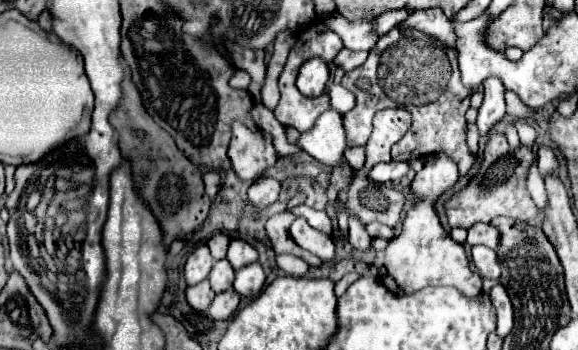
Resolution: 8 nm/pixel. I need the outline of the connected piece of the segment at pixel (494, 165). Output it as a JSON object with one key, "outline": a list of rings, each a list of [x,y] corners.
{"outline":[[[492,132],[484,150],[484,158],[480,164],[480,170],[476,176],[472,176],[470,184],[452,196],[452,200],[446,204],[446,214],[450,226],[458,228],[470,228],[476,222],[490,222],[496,216],[508,216],[516,220],[532,220],[538,212],[532,196],[528,194],[524,186],[524,178],[528,172],[528,166],[532,164],[534,154],[530,148],[520,146],[518,150],[512,150],[506,142],[504,134]]]}

